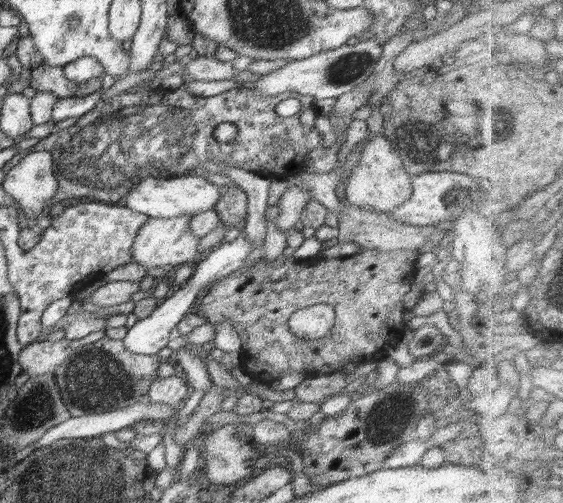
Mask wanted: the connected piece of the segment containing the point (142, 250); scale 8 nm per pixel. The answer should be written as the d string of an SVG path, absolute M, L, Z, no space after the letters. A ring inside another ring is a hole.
M189 214L169 219L148 217L145 224L139 228L134 244L131 245L131 252L133 252L131 262L137 262L145 269L161 266L176 268L184 263L193 264L198 259L197 247L201 238L191 232L189 221L191 221Z

